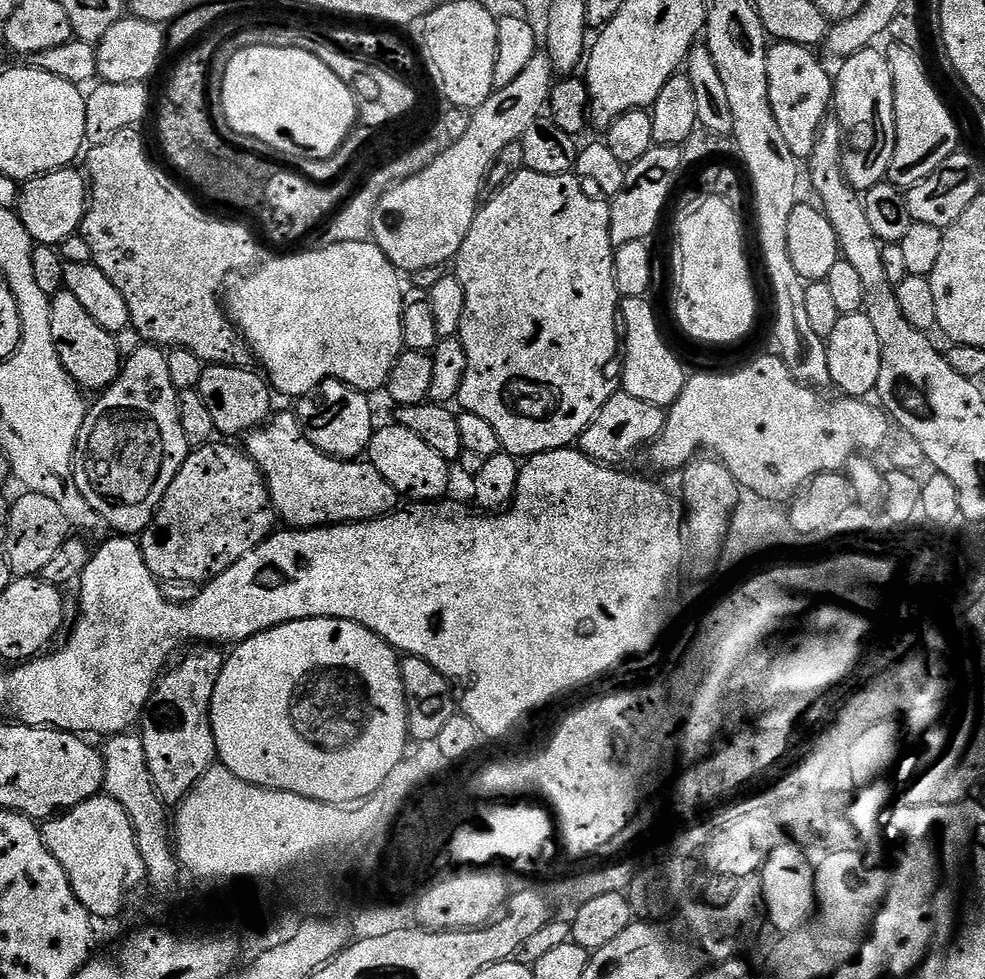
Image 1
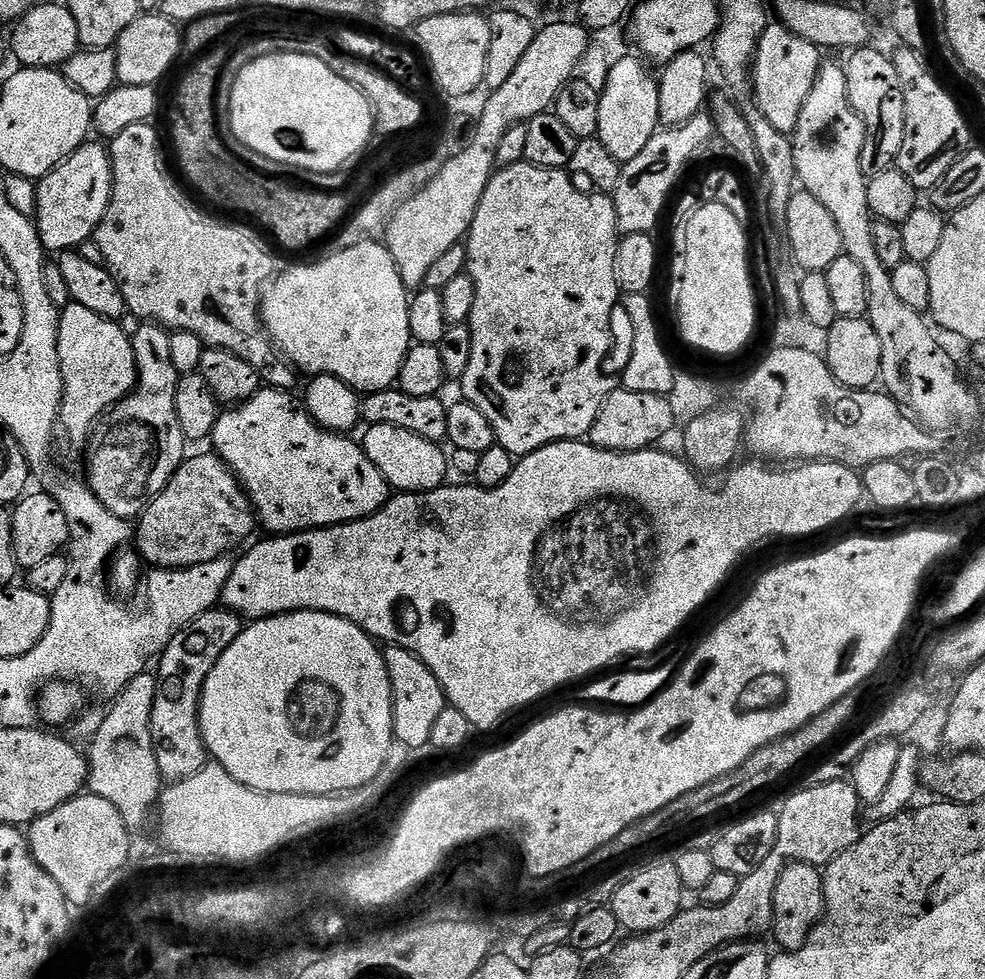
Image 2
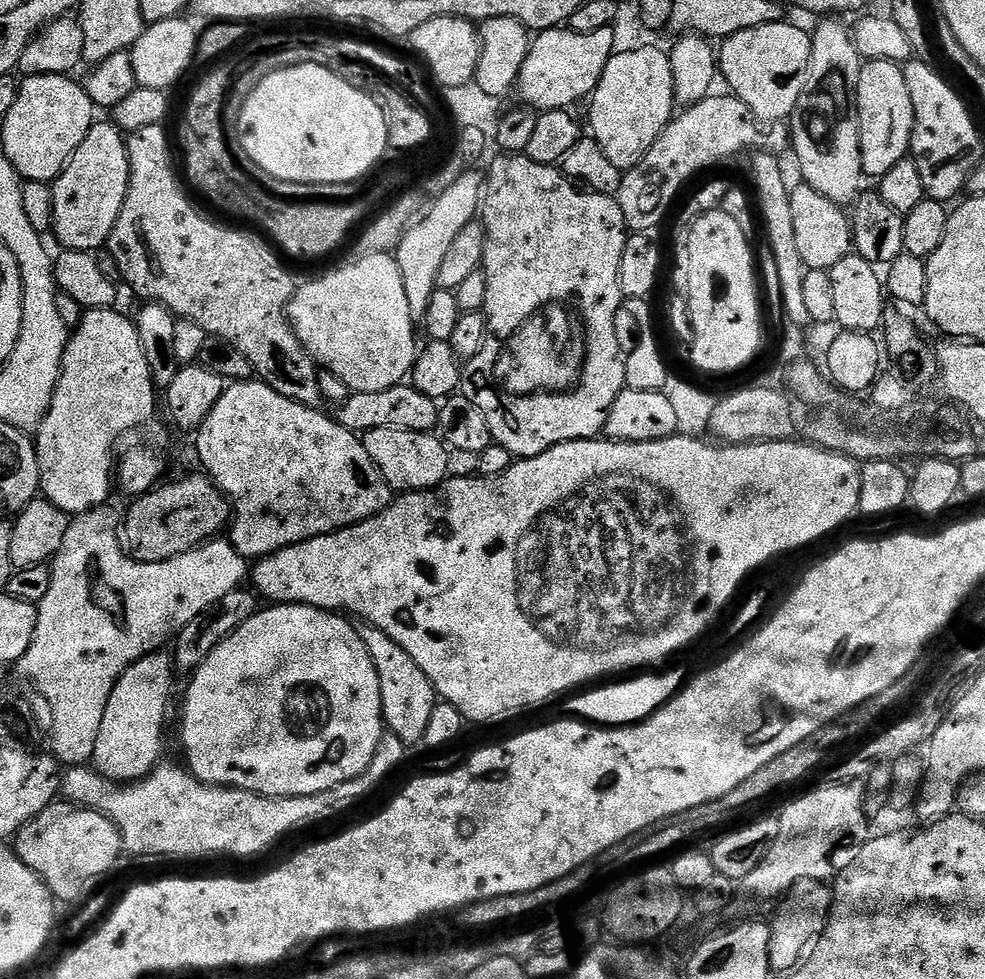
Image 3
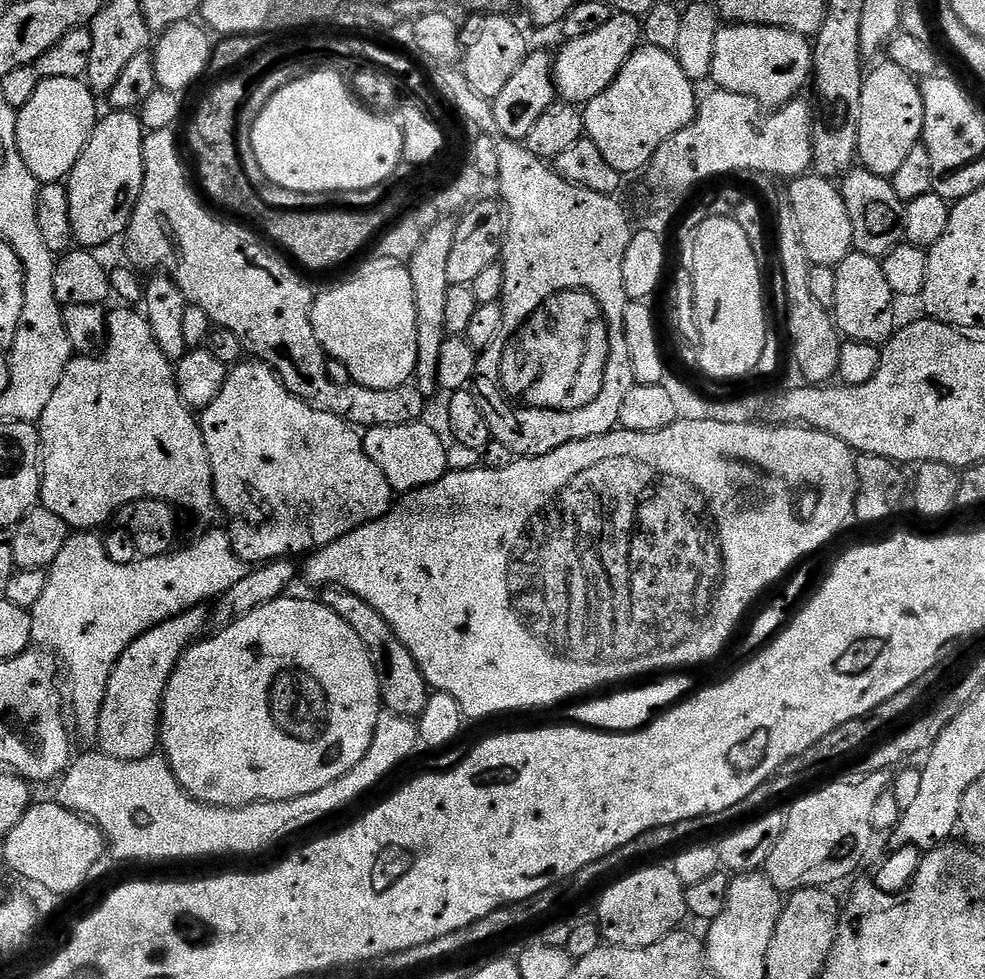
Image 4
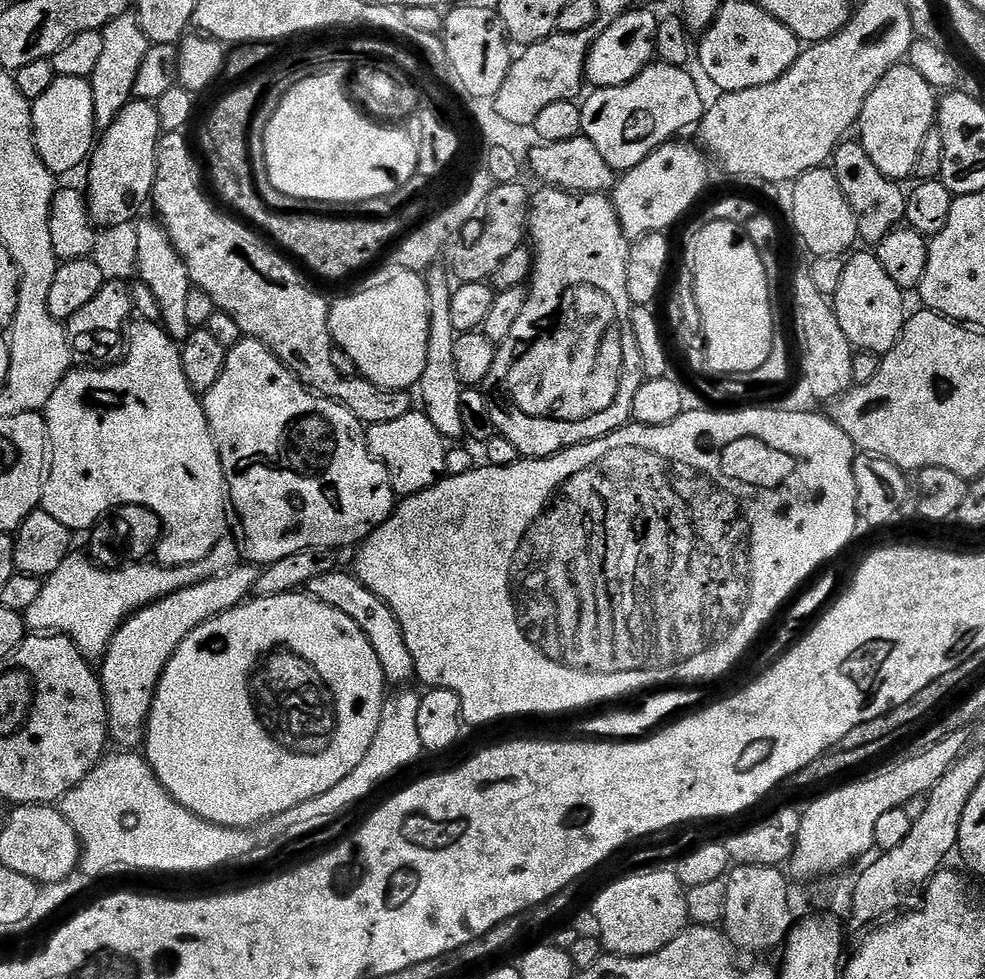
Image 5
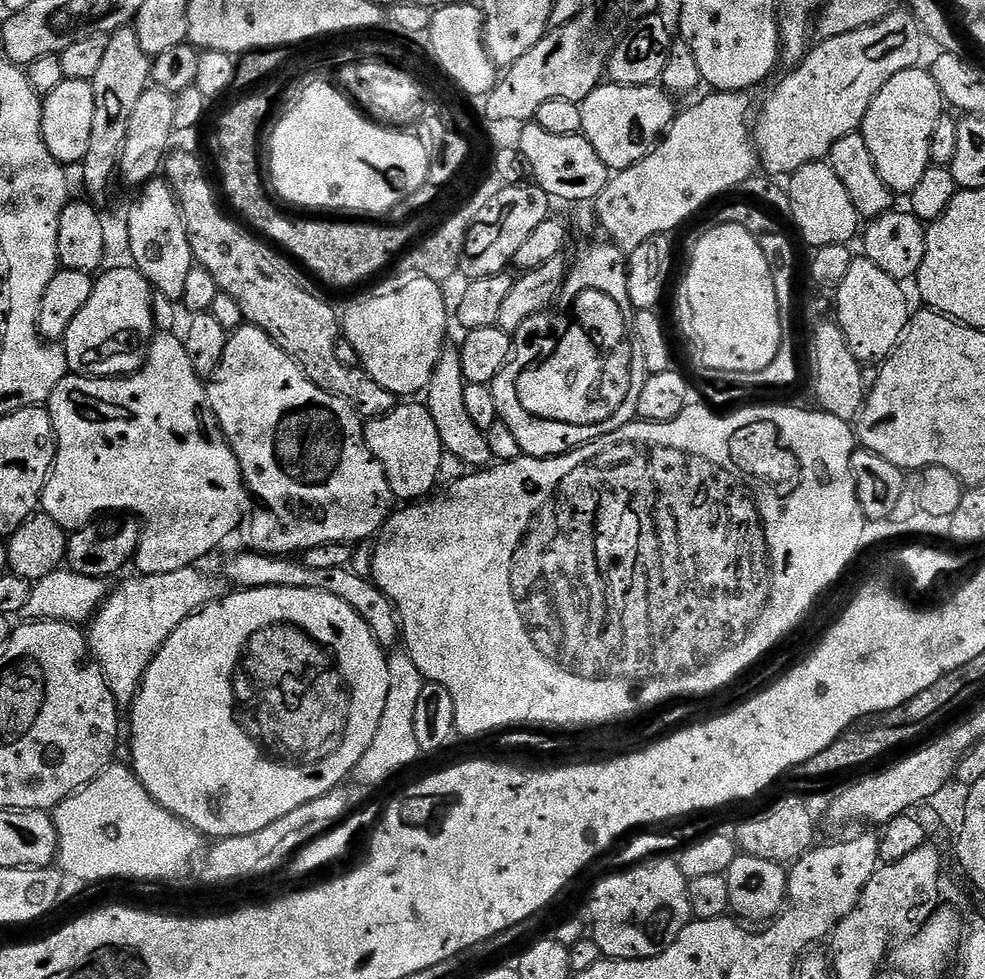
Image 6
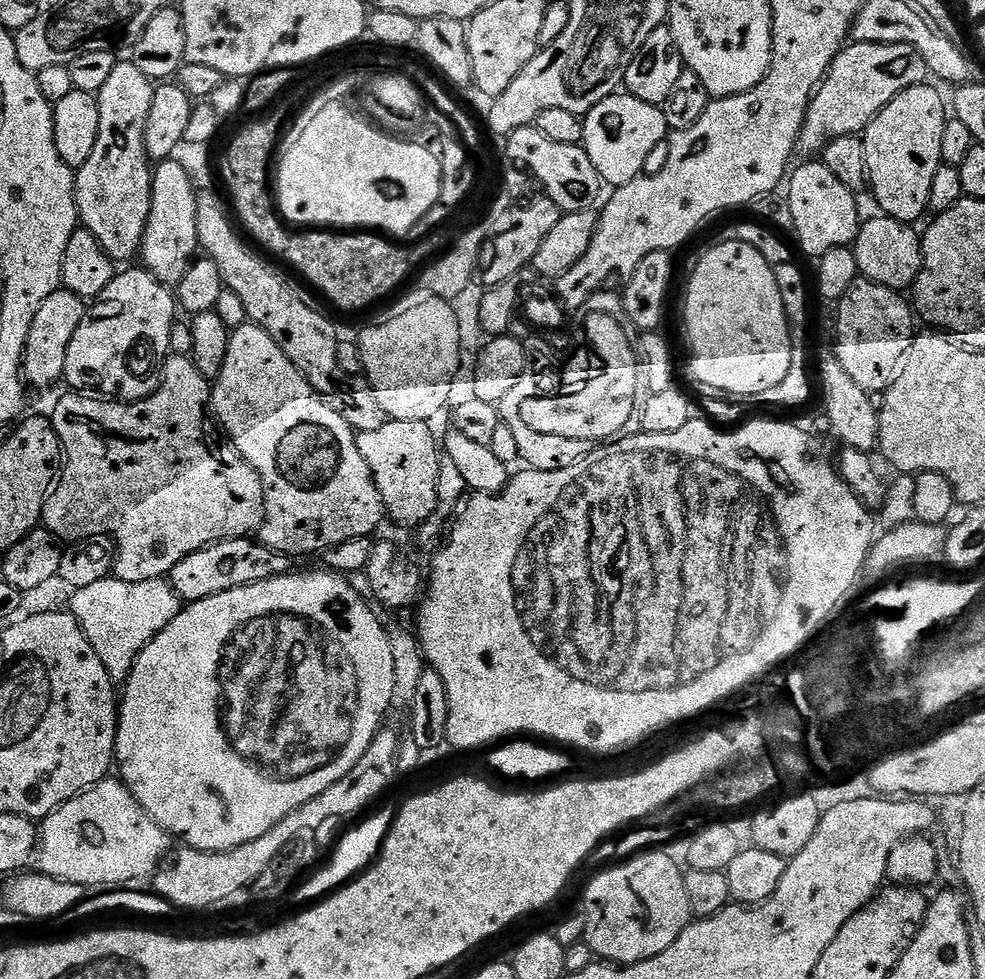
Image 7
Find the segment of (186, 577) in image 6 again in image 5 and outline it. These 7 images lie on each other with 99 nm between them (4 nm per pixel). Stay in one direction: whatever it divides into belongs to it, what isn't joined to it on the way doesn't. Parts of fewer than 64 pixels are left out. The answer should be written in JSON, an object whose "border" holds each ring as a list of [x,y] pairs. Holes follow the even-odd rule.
{"border":[[[251,562],[237,563],[236,567],[228,569],[227,572],[219,572],[217,576],[212,576],[209,580],[199,580],[196,584],[186,586],[182,590],[166,594],[162,599],[133,612],[124,621],[123,626],[117,630],[114,638],[109,642],[98,668],[100,684],[104,687],[104,697],[108,707],[108,735],[113,745],[120,744],[116,746],[124,750],[136,750],[143,745],[144,733],[148,730],[148,715],[152,699],[156,693],[160,675],[166,670],[174,650],[178,650],[180,643],[199,624],[220,612],[237,608],[239,604],[249,599],[253,595],[260,573],[261,569]]]}

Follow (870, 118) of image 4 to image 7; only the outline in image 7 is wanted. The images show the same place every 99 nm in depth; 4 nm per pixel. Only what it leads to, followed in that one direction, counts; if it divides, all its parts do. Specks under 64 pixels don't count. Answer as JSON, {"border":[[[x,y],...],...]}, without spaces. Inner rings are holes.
{"border":[[[925,82],[923,84],[915,84],[909,88],[904,88],[900,91],[894,99],[888,103],[888,105],[880,111],[873,118],[870,123],[868,123],[867,128],[864,129],[862,133],[862,139],[864,142],[864,149],[866,150],[866,170],[868,171],[868,183],[867,187],[872,188],[872,196],[876,199],[876,204],[881,213],[895,220],[901,220],[904,224],[912,224],[916,222],[916,219],[919,218],[923,212],[927,213],[929,211],[928,203],[930,202],[930,185],[934,182],[934,174],[938,174],[942,163],[942,130],[946,126],[946,122],[950,119],[949,109],[946,107],[946,100],[940,97],[940,92],[936,88],[931,88],[931,83]]]}

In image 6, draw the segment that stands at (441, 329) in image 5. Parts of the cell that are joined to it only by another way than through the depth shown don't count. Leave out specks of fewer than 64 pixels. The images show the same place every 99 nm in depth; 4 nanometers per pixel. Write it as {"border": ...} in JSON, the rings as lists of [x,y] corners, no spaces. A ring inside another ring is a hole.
{"border":[[[456,346],[445,347],[426,389],[426,407],[434,418],[434,426],[438,426],[438,438],[442,438],[445,452],[454,454],[454,458],[458,458],[464,465],[472,467],[473,464],[473,469],[480,470],[491,465],[493,459],[487,435],[480,432],[474,422],[470,422],[470,413],[466,411],[464,385],[460,349]]]}

